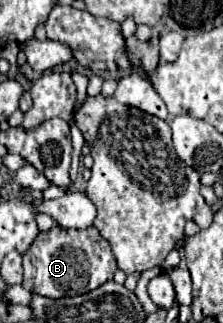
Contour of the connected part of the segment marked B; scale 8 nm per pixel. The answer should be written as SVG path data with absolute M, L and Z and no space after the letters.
M54 227L48 233L40 233L24 255L24 289L50 297L74 297L94 291L110 281L116 273L116 261L106 239L94 227L88 229L62 229Z

